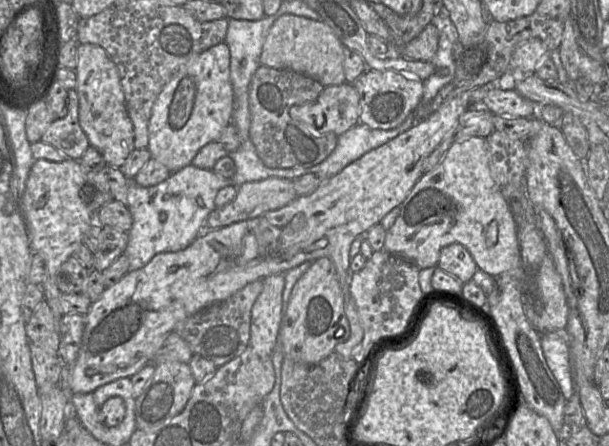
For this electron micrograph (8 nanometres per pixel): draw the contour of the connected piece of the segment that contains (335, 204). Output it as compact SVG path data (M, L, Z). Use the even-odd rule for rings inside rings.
M531 39L521 45L519 45L512 53L508 67L506 69L506 73L504 73L498 80L497 83L491 84L491 85L484 85L481 87L477 87L472 90L465 91L461 93L460 95L448 100L445 102L443 105L441 105L438 110L436 110L433 114L431 114L427 119L420 123L416 123L405 131L404 133L400 134L396 138L390 140L389 142L385 143L384 145L373 149L366 154L364 154L362 157L359 159L355 160L354 162L350 163L347 165L343 170L341 170L339 173L336 175L332 176L329 180L327 180L323 185L318 187L313 193L308 194L308 195L303 195L303 196L298 196L296 197L292 202L287 204L286 206L276 209L276 210L271 210L268 211L258 217L245 220L245 221L240 221L233 223L231 225L215 229L215 230L202 230L199 237L197 237L187 248L178 251L178 252L170 252L170 253L160 253L154 256L151 261L145 265L144 267L130 271L128 272L118 283L115 285L108 287L104 290L102 295L99 297L99 299L95 302L92 303L91 307L89 308L88 313L85 315L86 320L85 320L85 328L84 328L84 333L82 337L82 342L80 346L79 353L77 355L77 358L75 359L74 363L70 367L66 367L65 369L62 370L62 379L65 383L65 385L68 387L71 393L83 393L83 394L89 394L93 393L97 388L100 386L103 386L105 384L108 384L110 382L113 382L117 379L120 378L126 378L126 377L131 377L137 372L139 372L144 366L151 364L151 361L153 360L155 354L157 351L160 349L162 346L164 340L167 338L167 336L175 331L177 325L181 322L183 322L185 319L188 317L206 309L207 307L222 302L235 294L237 291L241 290L244 288L247 284L254 282L256 280L264 279L270 275L274 274L279 274L279 273L286 273L288 270L304 263L305 261L314 261L318 258L326 257L332 261L332 263L335 265L336 271L337 271L337 277L340 283L340 286L343 291L344 295L344 310L345 310L345 315L348 320L348 323L350 325L350 334L349 337L342 343L339 343L336 345L334 349L334 353L341 355L344 358L351 358L354 357L359 352L359 344L363 340L363 328L361 327L359 320L358 320L358 315L355 307L355 303L353 299L350 296L350 281L352 272L350 270L350 246L353 240L360 234L366 232L369 230L372 226L379 224L380 221L383 219L383 217L390 212L393 208L399 207L399 205L405 200L411 189L414 187L416 182L424 175L424 161L426 158L433 152L433 150L446 138L452 137L457 126L458 126L458 121L460 116L467 111L471 106L477 105L477 104L482 104L482 100L485 97L486 93L490 88L493 87L500 87L502 83L504 82L515 82L516 80L523 78L524 76L529 76L533 75L542 65L543 63L552 55L552 51L548 49L548 47L539 39Z

